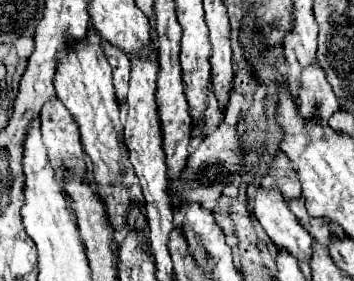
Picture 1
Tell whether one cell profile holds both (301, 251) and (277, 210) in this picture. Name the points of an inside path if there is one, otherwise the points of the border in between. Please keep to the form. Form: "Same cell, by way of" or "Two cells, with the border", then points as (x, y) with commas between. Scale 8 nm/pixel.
Same cell, by way of (303, 241)

